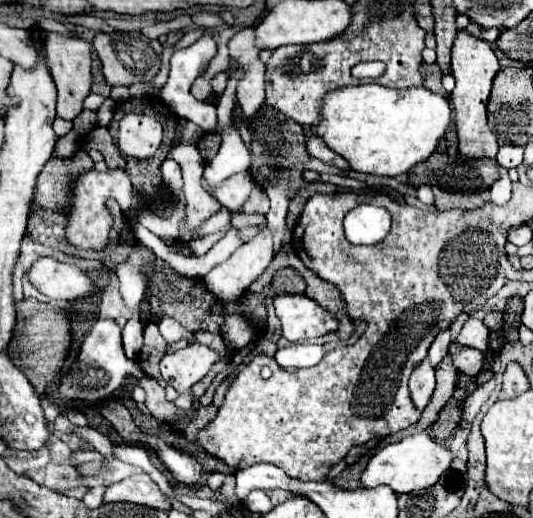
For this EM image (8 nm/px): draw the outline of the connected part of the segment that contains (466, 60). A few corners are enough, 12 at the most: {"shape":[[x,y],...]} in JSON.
{"shape":[[457,30],[449,96],[463,158],[495,158],[487,98],[501,64]]}

